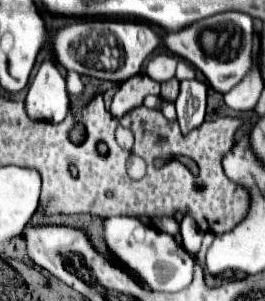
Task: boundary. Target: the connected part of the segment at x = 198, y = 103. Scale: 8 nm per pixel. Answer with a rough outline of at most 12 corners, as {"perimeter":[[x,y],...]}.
{"perimeter":[[180,83],[176,113],[182,133],[206,115],[206,83]]}

